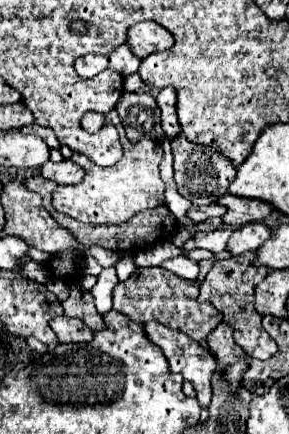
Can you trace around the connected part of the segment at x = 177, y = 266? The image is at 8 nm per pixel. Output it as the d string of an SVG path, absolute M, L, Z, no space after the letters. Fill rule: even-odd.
M185 255L167 259L167 261L161 263L161 267L167 269L167 271L171 271L171 273L175 273L175 275L179 275L179 277L183 277L183 279L197 279L197 275L199 275L197 261L191 261Z

